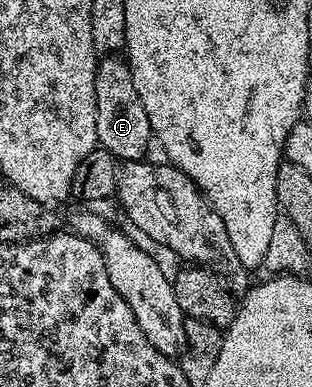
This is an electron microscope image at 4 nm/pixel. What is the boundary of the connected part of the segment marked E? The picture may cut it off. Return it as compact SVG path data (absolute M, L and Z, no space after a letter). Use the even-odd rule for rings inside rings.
M117 56L104 57L97 66L95 80L96 138L98 145L107 149L118 161L142 159L153 138L150 120L135 88L128 63Z

